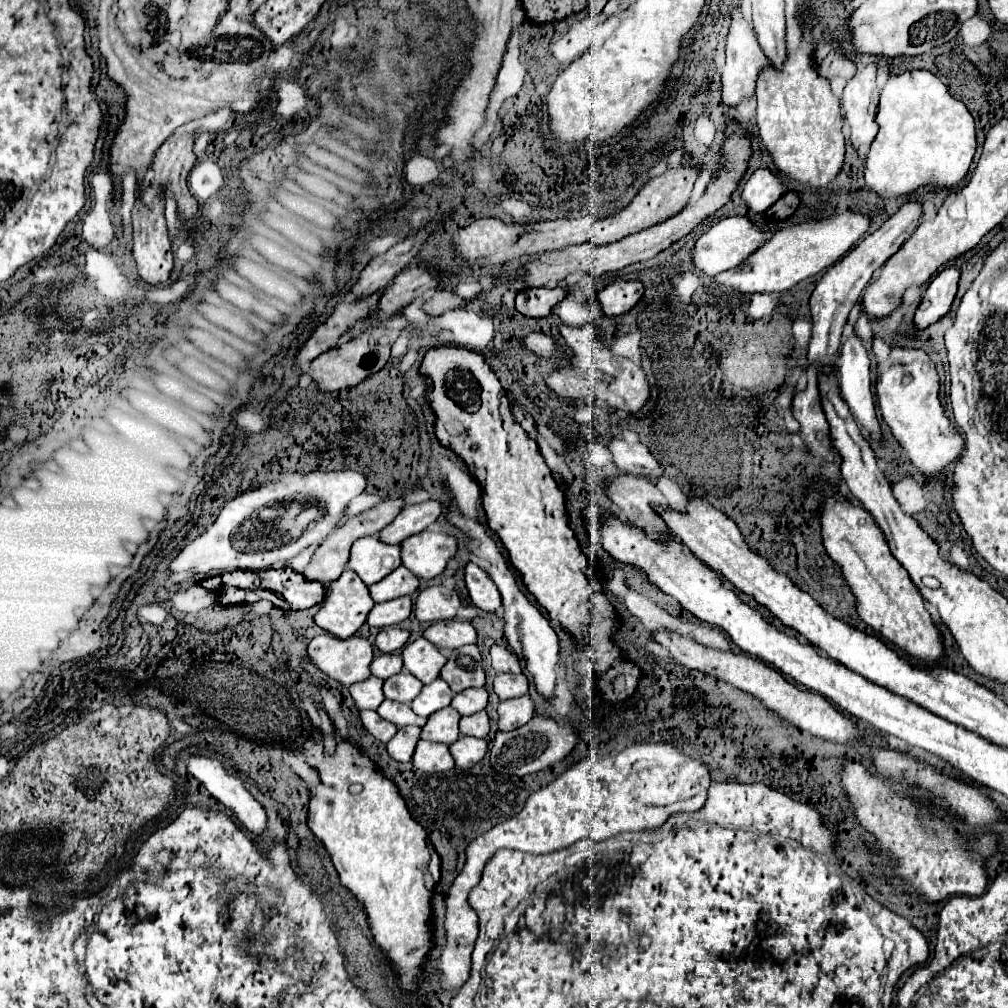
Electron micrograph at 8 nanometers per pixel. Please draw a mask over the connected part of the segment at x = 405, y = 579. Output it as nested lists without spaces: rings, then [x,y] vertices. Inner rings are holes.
[[[399,566],[389,576],[385,576],[381,582],[371,584],[369,592],[375,602],[387,602],[399,596],[413,594],[417,588],[419,588],[419,578],[413,572],[409,572],[405,566]]]

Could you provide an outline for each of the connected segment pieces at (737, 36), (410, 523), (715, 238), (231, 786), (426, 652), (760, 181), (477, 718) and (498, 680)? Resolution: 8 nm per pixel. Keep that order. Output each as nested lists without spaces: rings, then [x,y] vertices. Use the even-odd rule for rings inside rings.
[[[741,8],[731,10],[731,28],[727,36],[727,62],[723,68],[723,104],[729,108],[737,108],[743,100],[755,98],[755,88],[759,74],[769,66],[769,60],[765,54],[761,54],[761,48],[757,44],[757,36],[753,34],[753,24],[745,20],[741,14]]]
[[[427,500],[421,504],[411,504],[401,510],[401,514],[379,532],[379,538],[389,544],[401,544],[413,534],[419,534],[427,528],[431,528],[443,514],[447,506],[437,500]]]
[[[743,216],[723,218],[697,238],[695,246],[691,248],[693,268],[705,276],[715,276],[721,270],[731,270],[733,266],[741,264],[741,260],[745,260],[753,250],[757,250],[757,246],[765,244],[765,240],[769,240],[775,234],[775,230],[777,228],[773,228],[773,226],[757,228],[749,218],[743,218]]]
[[[191,756],[191,758],[187,760],[187,770],[189,770],[189,774],[191,774],[193,778],[197,778],[197,780],[209,790],[209,794],[211,794],[213,798],[217,798],[225,808],[229,808],[229,810],[237,816],[237,820],[245,826],[245,830],[249,830],[249,832],[255,834],[255,836],[263,836],[263,832],[267,830],[265,810],[263,810],[263,806],[249,794],[249,790],[247,790],[247,786],[245,786],[245,782],[243,782],[241,776],[231,774],[231,772],[223,766],[223,762],[221,762],[219,758],[207,758],[207,756]]]
[[[417,638],[415,642],[411,642],[407,648],[403,648],[401,656],[405,668],[423,684],[431,684],[447,662],[447,658],[437,650],[437,646],[425,638]]]
[[[755,170],[749,180],[743,186],[741,200],[747,204],[749,212],[763,214],[767,208],[771,208],[781,196],[783,196],[783,184],[775,174],[769,170]]]
[[[485,710],[471,714],[471,716],[463,716],[459,722],[461,734],[463,736],[475,736],[475,738],[487,738],[489,734],[489,716]]]
[[[497,674],[495,676],[495,694],[499,700],[511,700],[525,696],[529,690],[529,682],[525,674]]]

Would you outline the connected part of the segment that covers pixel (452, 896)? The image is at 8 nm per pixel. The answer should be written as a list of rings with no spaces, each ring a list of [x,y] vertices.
[[[633,744],[615,758],[585,758],[565,770],[547,788],[531,796],[531,802],[511,820],[501,822],[477,836],[465,848],[465,868],[455,878],[447,894],[447,944],[441,952],[439,970],[443,974],[443,990],[459,988],[469,978],[471,952],[475,948],[479,920],[467,898],[471,888],[481,880],[485,862],[499,848],[513,848],[527,854],[547,854],[569,848],[577,840],[607,840],[623,832],[643,832],[661,828],[677,812],[695,812],[705,804],[709,788],[709,772],[699,762],[681,754],[671,744]]]

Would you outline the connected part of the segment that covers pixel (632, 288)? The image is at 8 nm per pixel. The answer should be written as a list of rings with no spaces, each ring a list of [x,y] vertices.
[[[617,280],[609,286],[605,286],[599,294],[597,300],[607,316],[621,316],[629,312],[641,298],[643,298],[645,286],[639,280]]]

